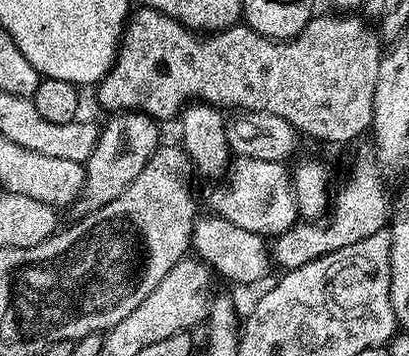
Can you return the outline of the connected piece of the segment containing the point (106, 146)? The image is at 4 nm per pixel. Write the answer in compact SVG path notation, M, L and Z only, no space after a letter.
M137 110L114 112L98 131L98 142L86 157L86 183L78 199L72 204L75 215L91 214L104 204L112 204L140 172L144 172L144 164L148 164L150 157L156 153L160 145L158 139L159 123L146 114L139 114Z

